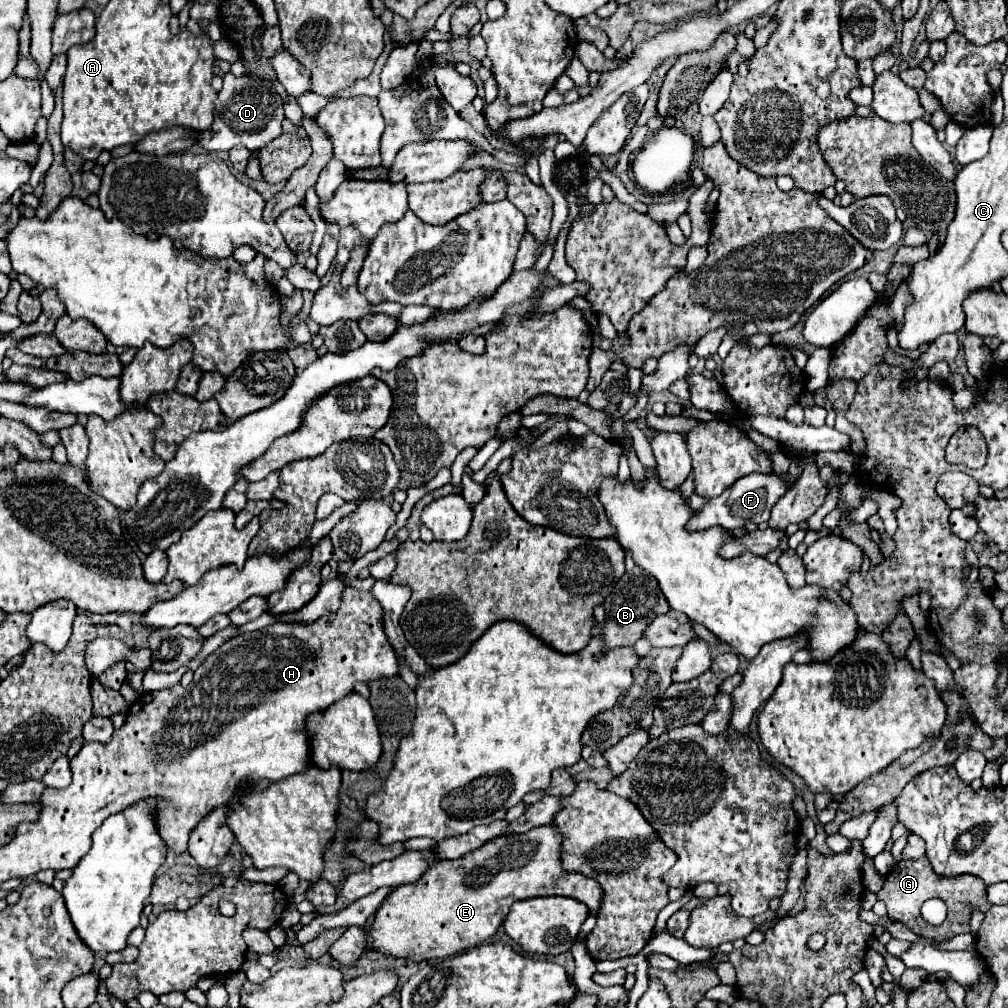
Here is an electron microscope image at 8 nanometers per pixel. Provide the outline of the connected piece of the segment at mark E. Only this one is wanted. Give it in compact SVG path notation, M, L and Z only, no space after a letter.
M553 825L491 839L455 861L435 861L419 881L395 887L373 915L369 927L349 927L331 945L329 953L343 965L355 963L365 949L415 963L451 957L487 943L505 921L511 903L539 895L567 895L585 903L591 915L599 911L603 895L595 881L579 873L563 873L559 865L559 833L555 833Z

